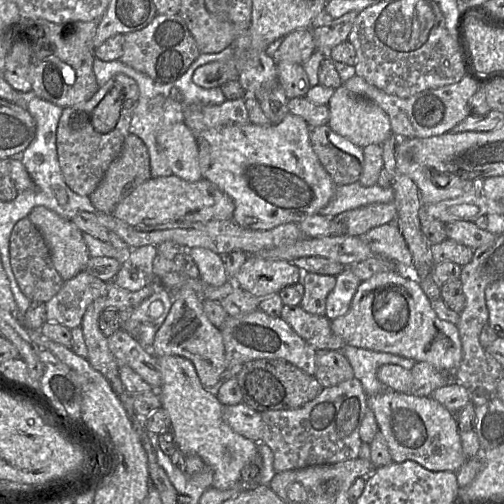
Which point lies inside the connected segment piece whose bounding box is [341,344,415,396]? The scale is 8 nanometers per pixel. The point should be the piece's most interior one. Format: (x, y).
(365, 363)

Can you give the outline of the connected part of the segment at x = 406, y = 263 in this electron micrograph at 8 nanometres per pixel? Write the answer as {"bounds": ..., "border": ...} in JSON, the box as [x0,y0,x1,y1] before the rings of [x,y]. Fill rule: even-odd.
{"bounds":[361,222,412,269],"border":[[[395,222],[375,227],[361,238],[381,258],[406,269],[412,264],[412,255]]]}

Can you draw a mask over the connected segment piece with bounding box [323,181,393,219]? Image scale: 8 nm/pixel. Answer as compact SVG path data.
M357 181L353 184L336 185L335 193L323 212L333 219L349 210L391 201L392 188L384 188L379 184L365 187Z

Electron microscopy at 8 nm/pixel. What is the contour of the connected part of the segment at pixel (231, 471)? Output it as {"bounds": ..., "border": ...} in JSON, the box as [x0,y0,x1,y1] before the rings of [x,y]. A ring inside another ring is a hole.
{"bounds":[156,355,259,490],"border":[[[177,355],[157,357],[162,385],[156,391],[171,419],[176,448],[186,456],[193,454],[202,458],[213,470],[212,487],[226,490],[242,482],[241,471],[259,453],[259,443],[236,433],[224,421],[224,405],[202,385],[190,360]]]}

